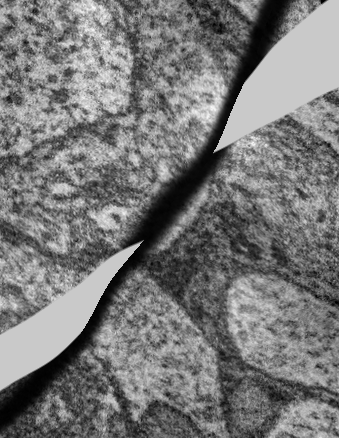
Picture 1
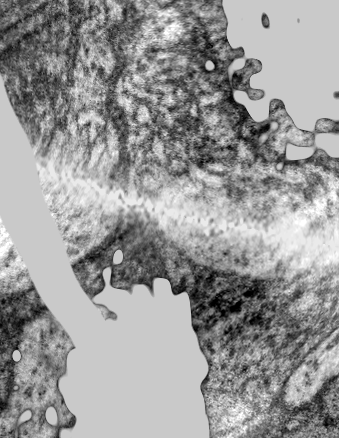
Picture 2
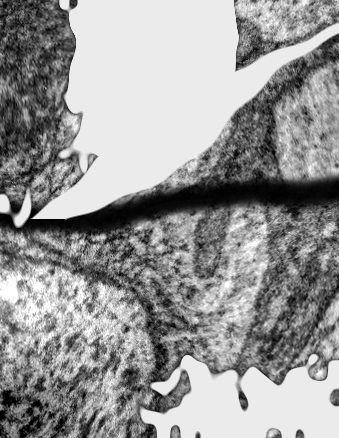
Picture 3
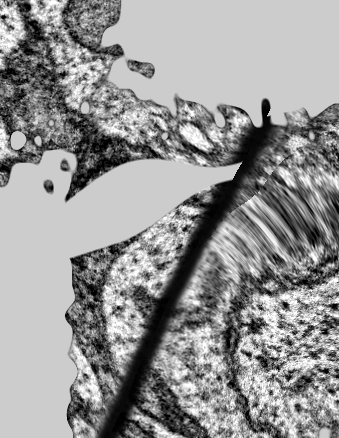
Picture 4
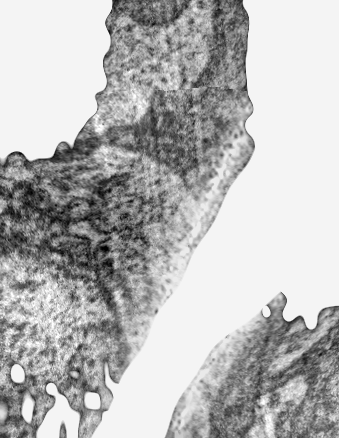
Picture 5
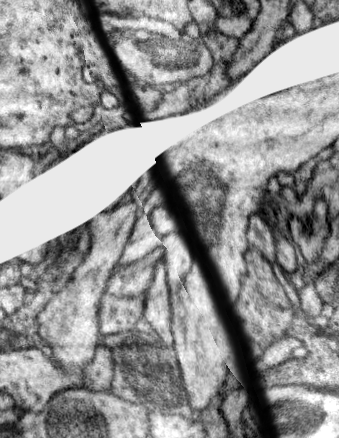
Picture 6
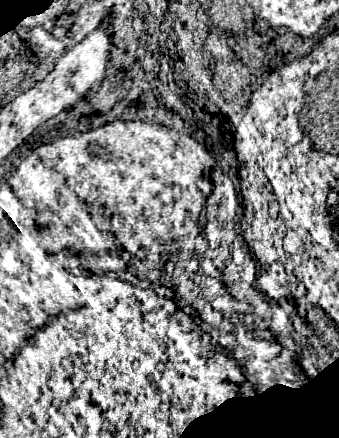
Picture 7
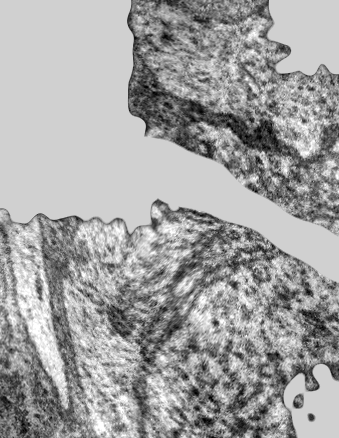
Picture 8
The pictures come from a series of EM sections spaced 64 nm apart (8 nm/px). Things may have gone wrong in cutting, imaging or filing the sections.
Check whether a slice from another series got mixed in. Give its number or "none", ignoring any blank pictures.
6

